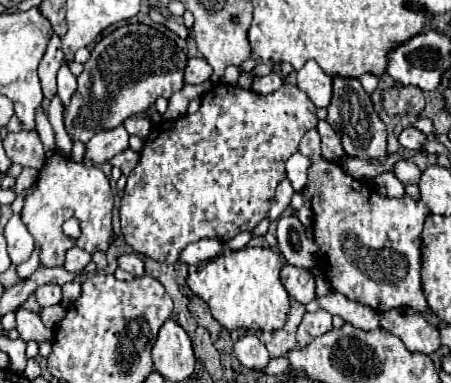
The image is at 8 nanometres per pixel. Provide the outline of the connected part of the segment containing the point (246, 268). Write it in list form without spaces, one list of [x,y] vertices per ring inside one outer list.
[[[245,247],[239,251],[223,253],[213,261],[201,263],[189,273],[187,285],[209,305],[213,319],[219,321],[221,327],[229,331],[277,331],[285,325],[289,311],[289,295],[279,279],[279,271],[279,255],[269,247]]]

